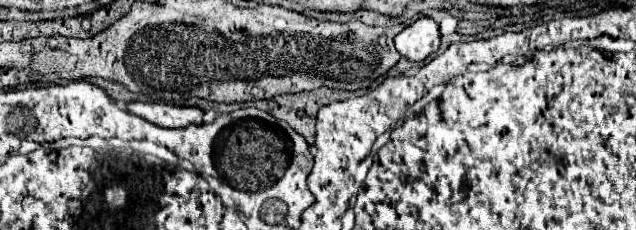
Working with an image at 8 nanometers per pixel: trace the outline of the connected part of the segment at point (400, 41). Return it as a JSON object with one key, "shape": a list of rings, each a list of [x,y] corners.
{"shape":[[[419,17],[395,37],[395,47],[409,61],[423,61],[439,49],[439,41],[439,25],[431,17]]]}

